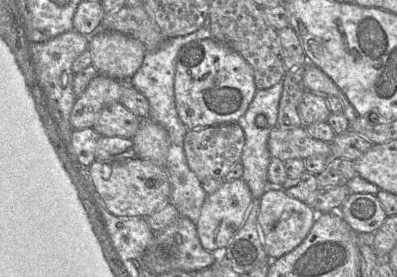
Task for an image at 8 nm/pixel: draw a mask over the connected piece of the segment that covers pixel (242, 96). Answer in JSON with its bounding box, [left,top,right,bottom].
[175,38,257,130]

